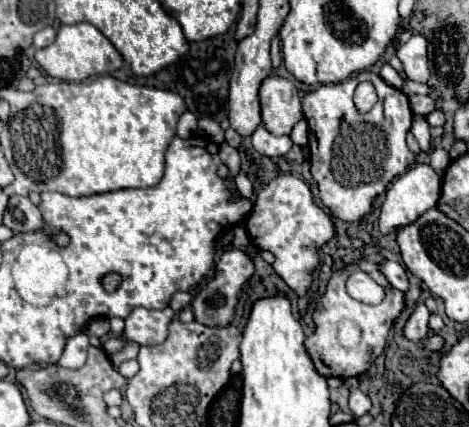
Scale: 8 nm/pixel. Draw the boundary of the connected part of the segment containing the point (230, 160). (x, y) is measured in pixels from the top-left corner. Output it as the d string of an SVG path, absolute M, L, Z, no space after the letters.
M222 142L222 144L220 144L220 158L222 158L222 162L230 168L230 176L228 176L228 180L234 180L236 172L240 170L240 164L242 164L240 150L232 148L228 142Z

